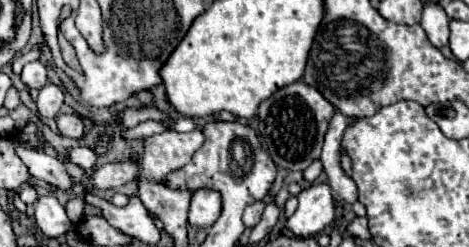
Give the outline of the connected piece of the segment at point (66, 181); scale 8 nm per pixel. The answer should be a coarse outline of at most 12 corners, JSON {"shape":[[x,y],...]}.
{"shape":[[17,148],[31,176],[69,192],[73,180],[61,158]]}

